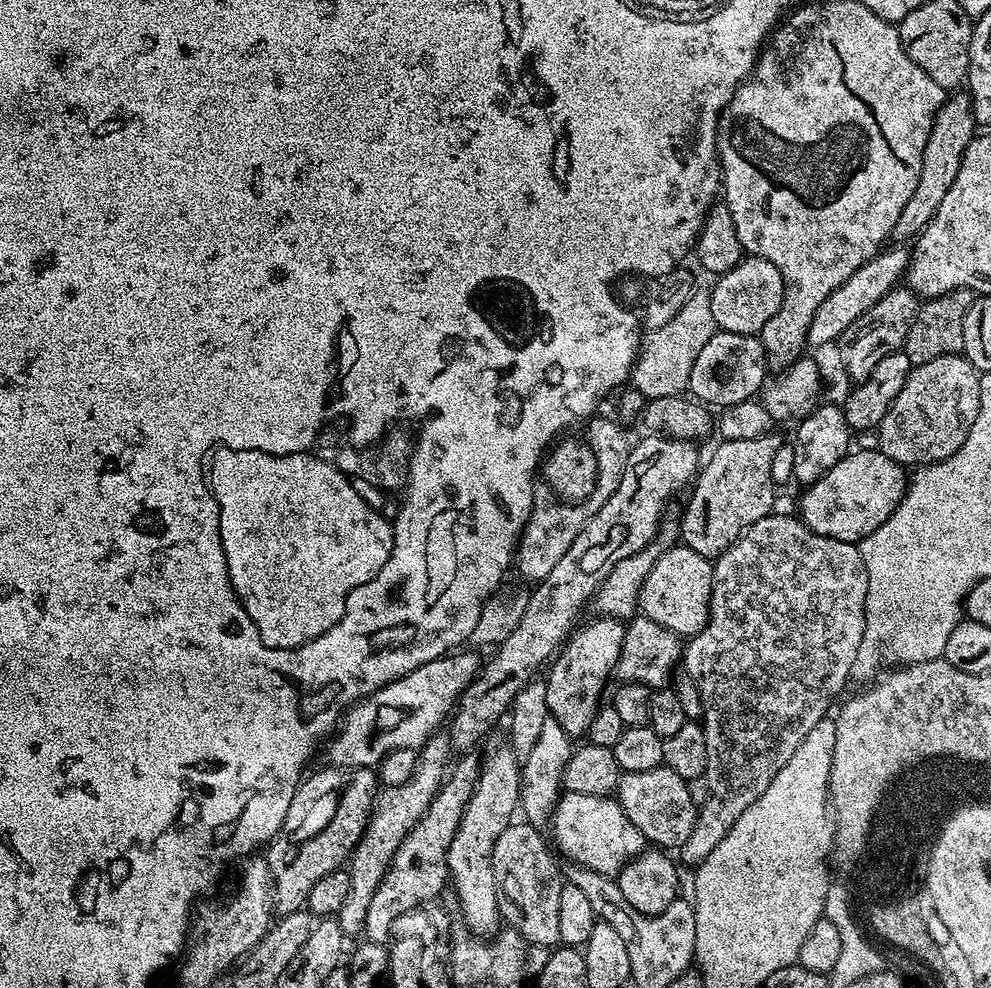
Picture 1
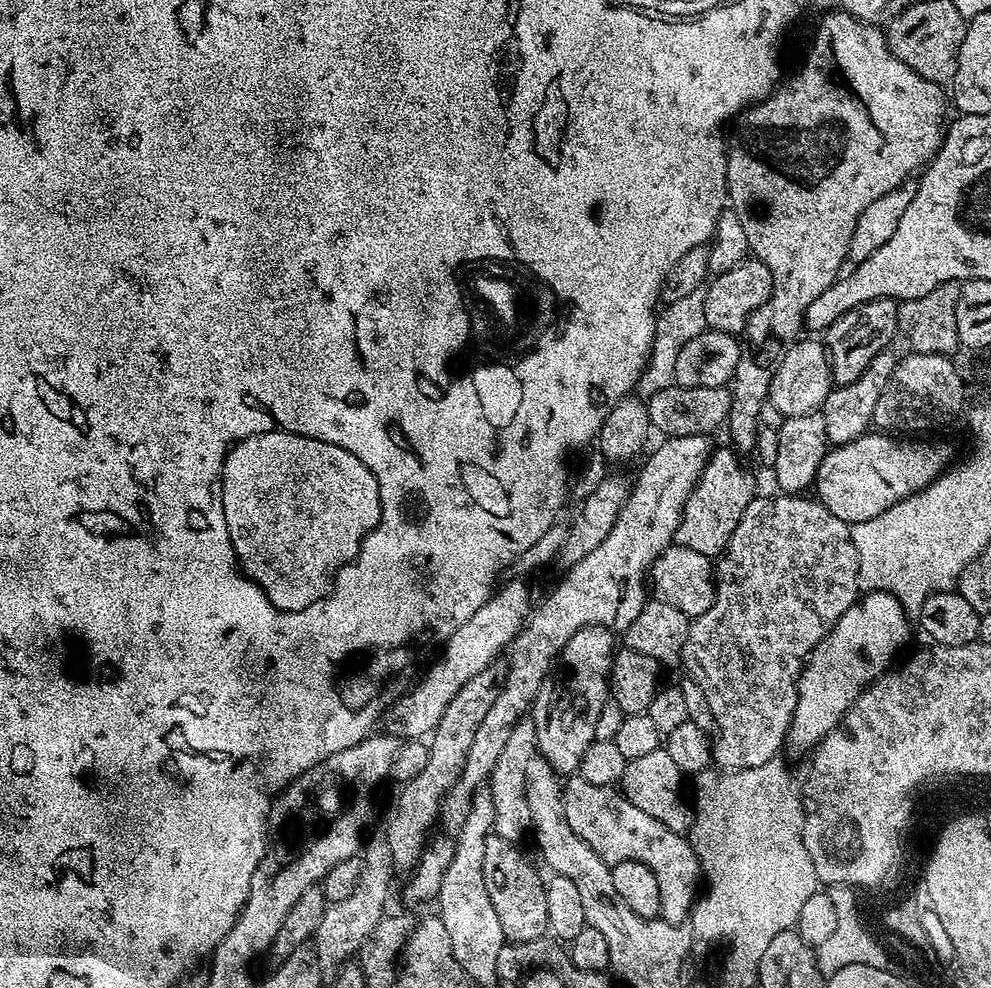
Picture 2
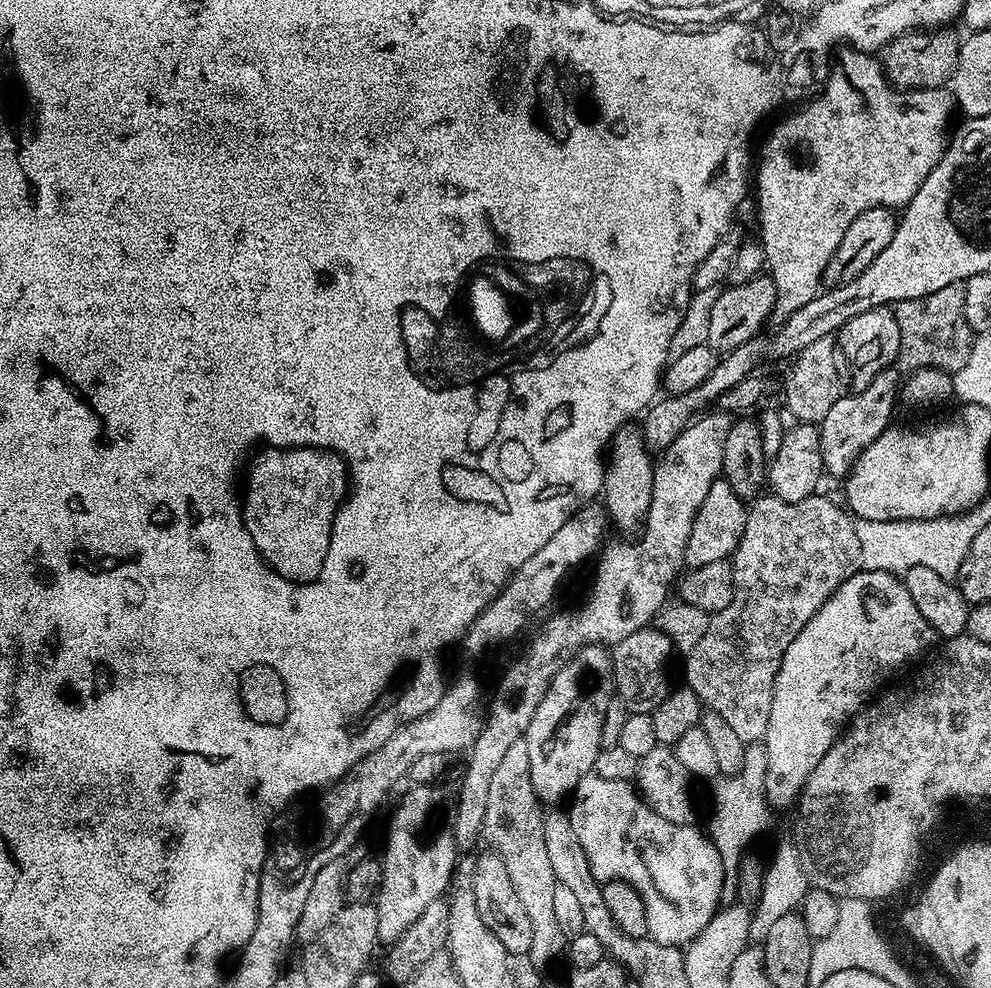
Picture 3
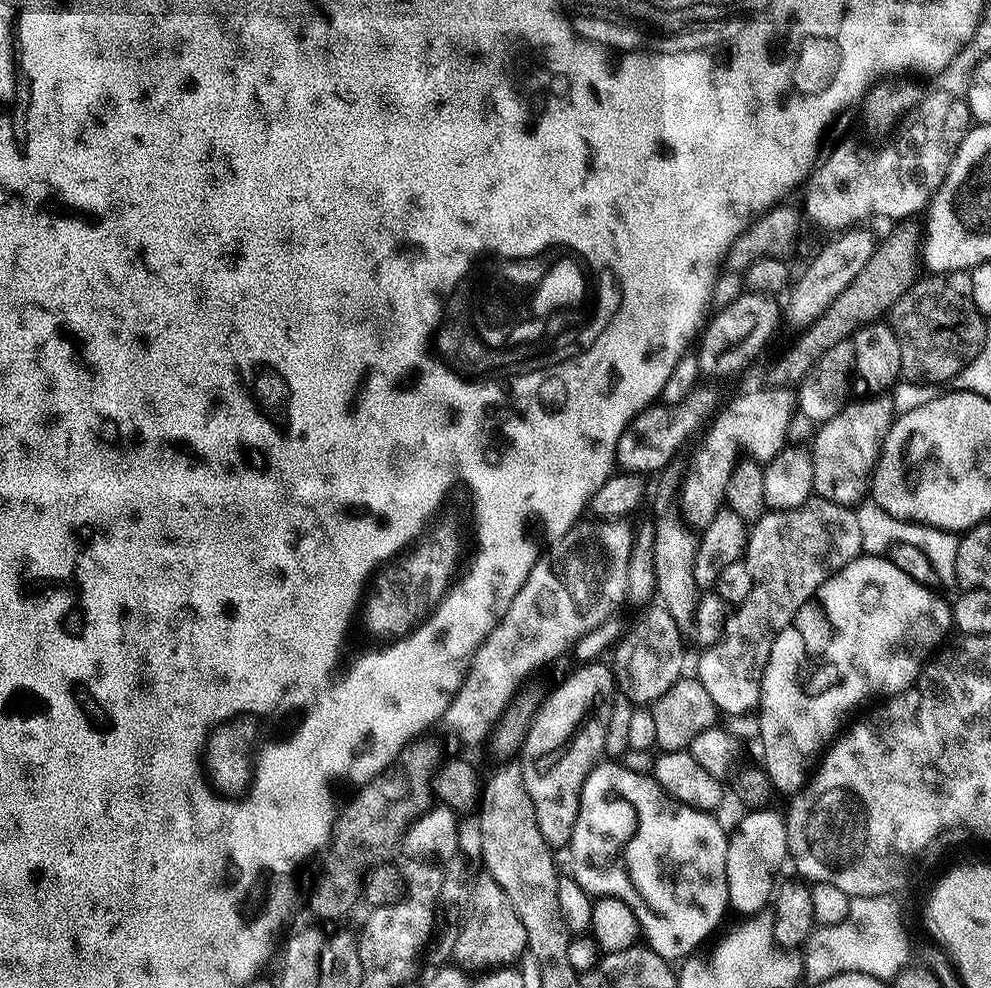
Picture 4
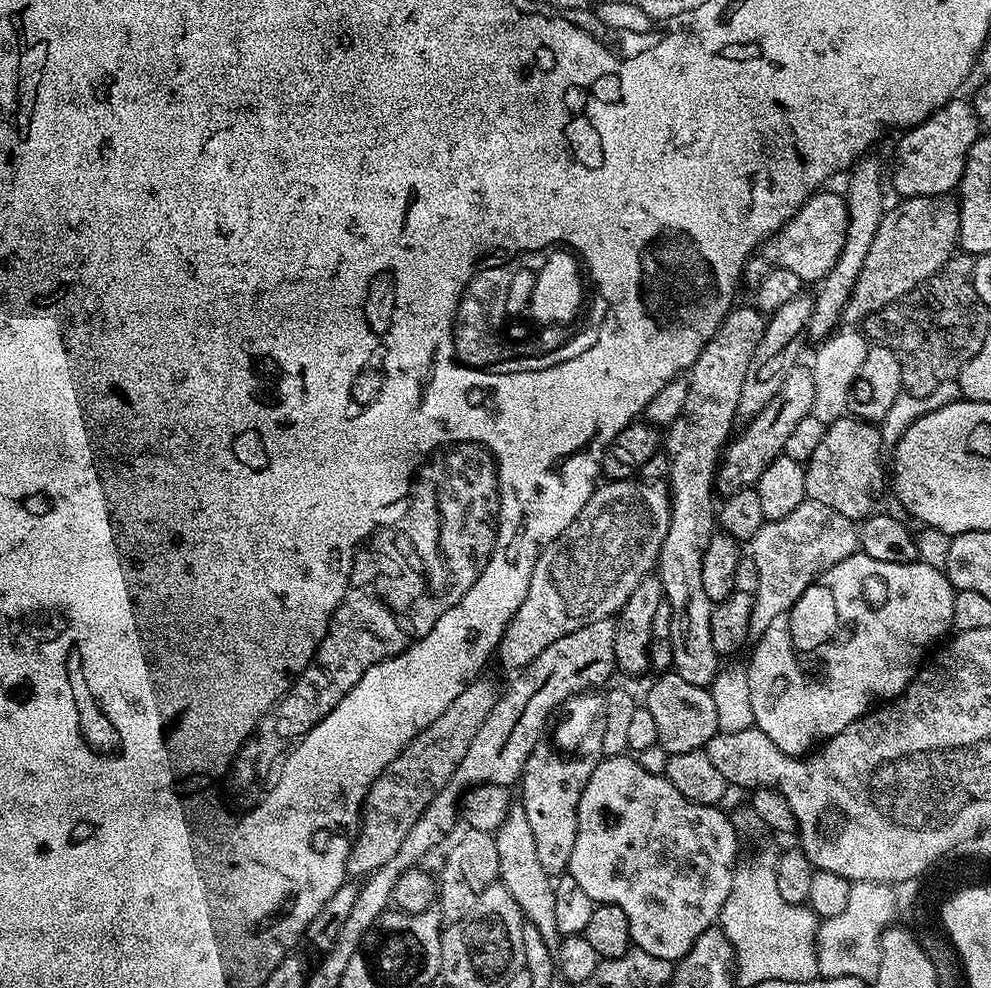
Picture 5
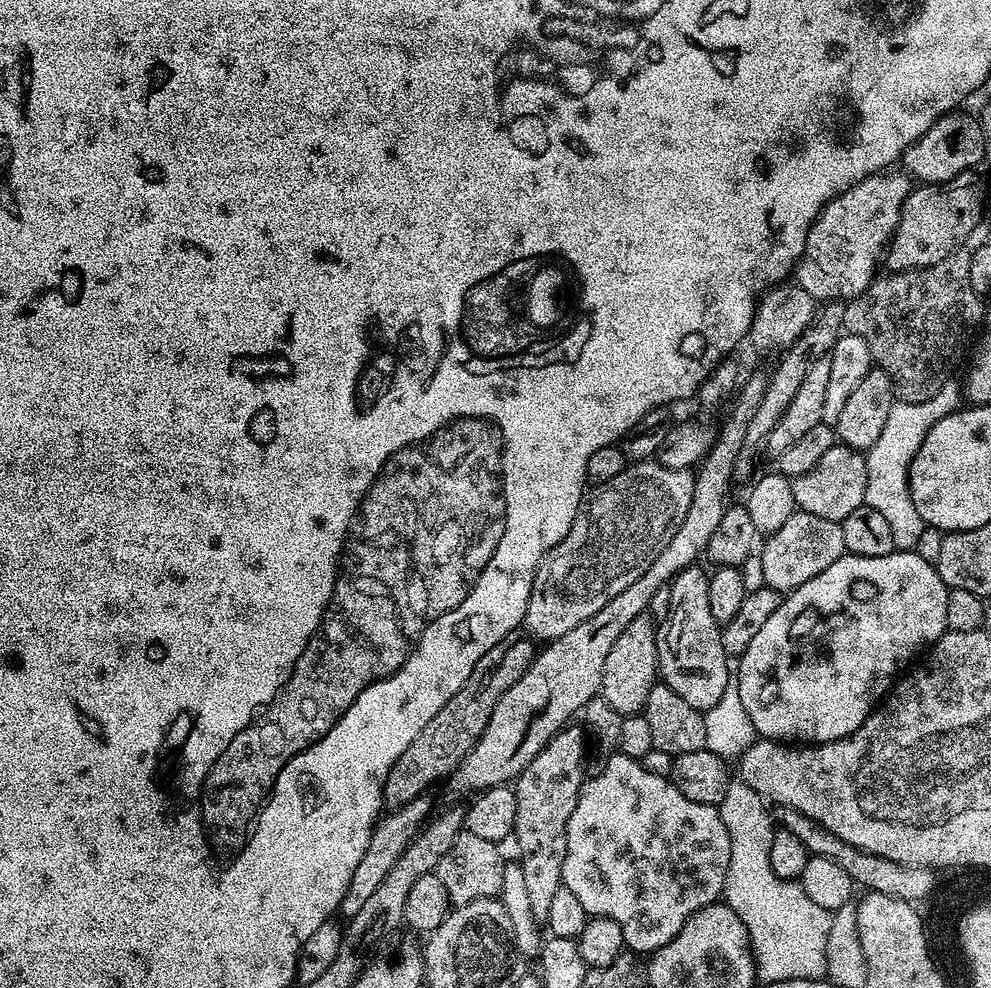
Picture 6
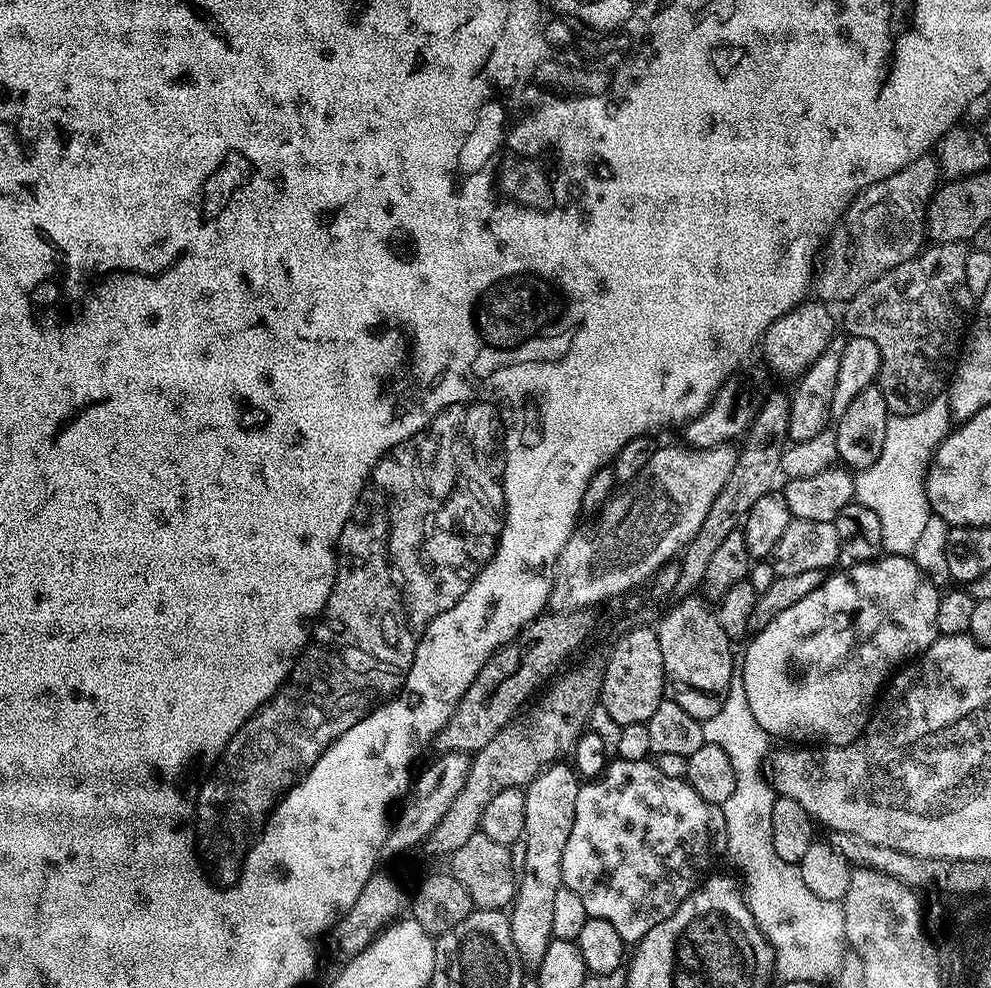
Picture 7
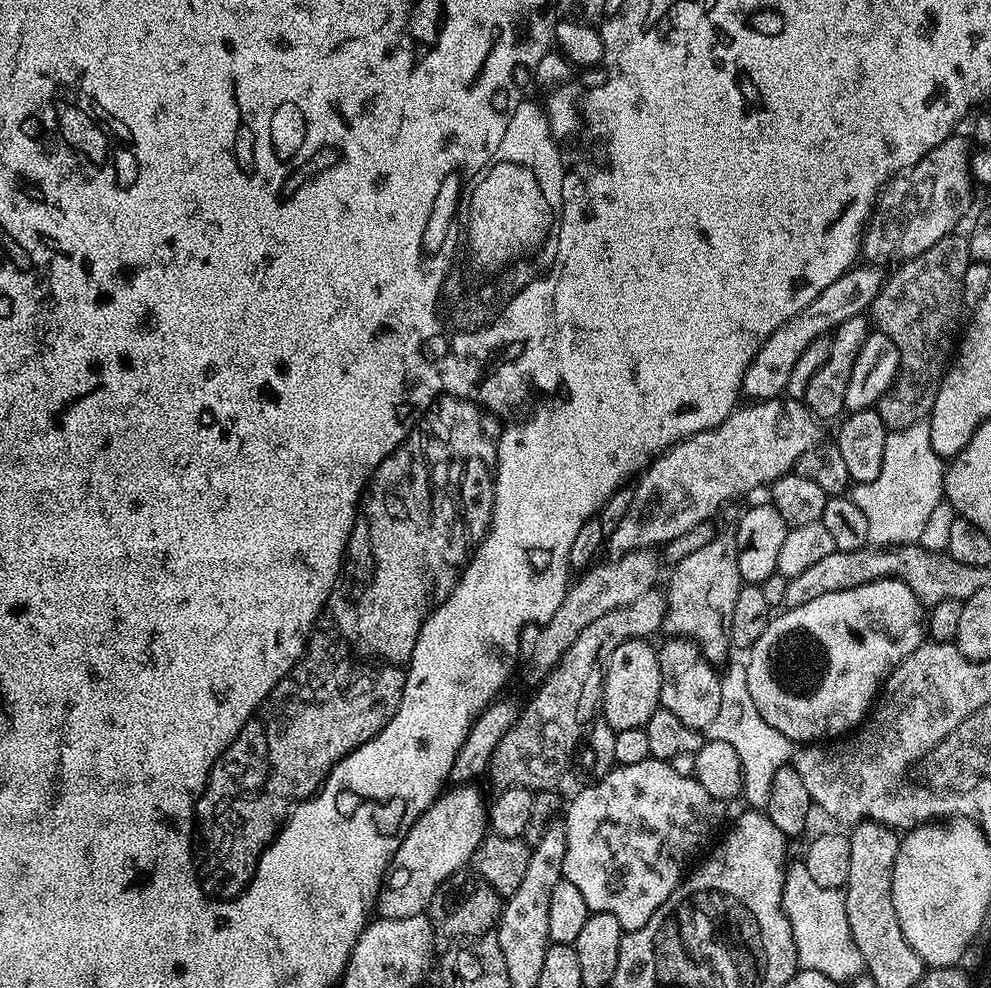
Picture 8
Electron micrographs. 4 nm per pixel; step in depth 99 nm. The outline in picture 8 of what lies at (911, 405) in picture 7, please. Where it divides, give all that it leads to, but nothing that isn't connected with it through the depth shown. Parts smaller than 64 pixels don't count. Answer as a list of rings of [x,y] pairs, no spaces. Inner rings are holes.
[[[903,263],[891,273],[889,280],[887,277],[881,283],[876,297],[872,299],[872,307],[870,309],[870,320],[874,325],[875,331],[886,334],[890,339],[895,340],[898,346],[898,354],[900,355],[900,369],[896,372],[894,382],[882,394],[880,401],[874,405],[876,413],[882,418],[885,428],[889,430],[914,426],[915,424],[927,421],[928,417],[932,414],[934,398],[938,394],[940,383],[944,381],[944,373],[954,356],[954,341],[948,336],[946,338],[920,338],[920,330],[914,330],[912,322],[904,320],[904,306],[912,298],[914,290],[902,278],[902,270],[906,270],[906,266]]]

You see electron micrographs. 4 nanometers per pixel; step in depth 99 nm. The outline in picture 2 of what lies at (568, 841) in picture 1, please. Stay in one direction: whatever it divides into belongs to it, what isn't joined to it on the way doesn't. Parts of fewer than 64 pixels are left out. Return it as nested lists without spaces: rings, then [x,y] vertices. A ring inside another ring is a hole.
[[[580,774],[567,777],[564,784],[564,805],[566,806],[566,818],[570,826],[574,826],[574,834],[578,834],[578,838],[582,838],[582,842],[586,842],[586,846],[590,846],[590,850],[594,850],[594,854],[602,857],[608,865],[642,862],[650,866],[650,870],[654,870],[654,878],[658,878],[658,890],[662,894],[660,916],[667,924],[683,925],[689,919],[693,905],[698,900],[696,887],[701,887],[702,873],[700,860],[695,850],[681,833],[670,831],[642,810],[638,810],[638,806],[634,806],[634,802],[630,802],[615,787],[602,788],[592,785]]]

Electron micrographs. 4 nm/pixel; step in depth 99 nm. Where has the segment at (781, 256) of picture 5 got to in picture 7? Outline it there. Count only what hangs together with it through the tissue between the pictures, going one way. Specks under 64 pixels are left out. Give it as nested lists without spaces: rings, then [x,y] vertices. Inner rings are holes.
[[[925,154],[902,166],[894,174],[874,182],[869,188],[863,188],[827,233],[816,272],[816,287],[821,294],[819,297],[830,304],[847,303],[882,273],[889,272],[921,251],[925,243],[923,240],[926,240],[926,209],[939,182],[939,161],[933,155]]]

